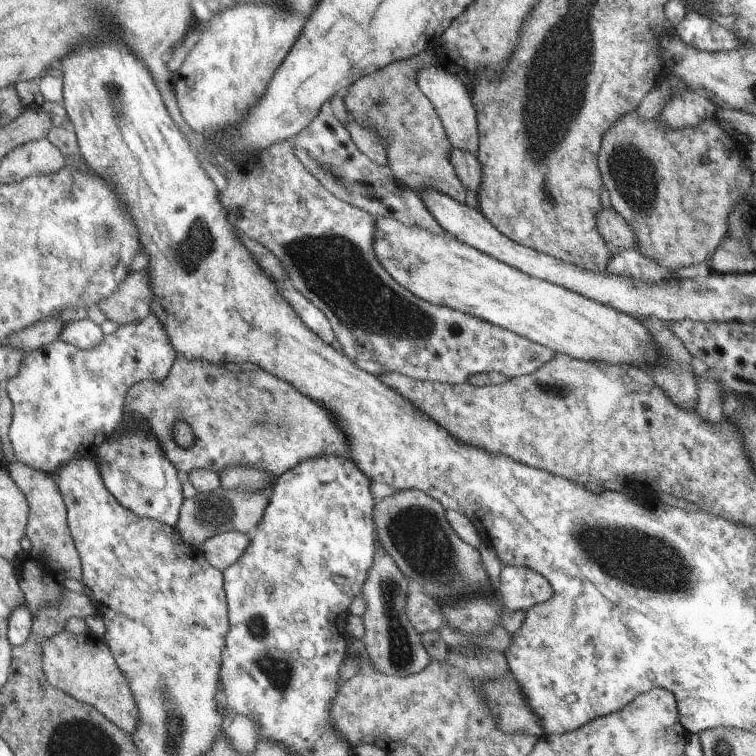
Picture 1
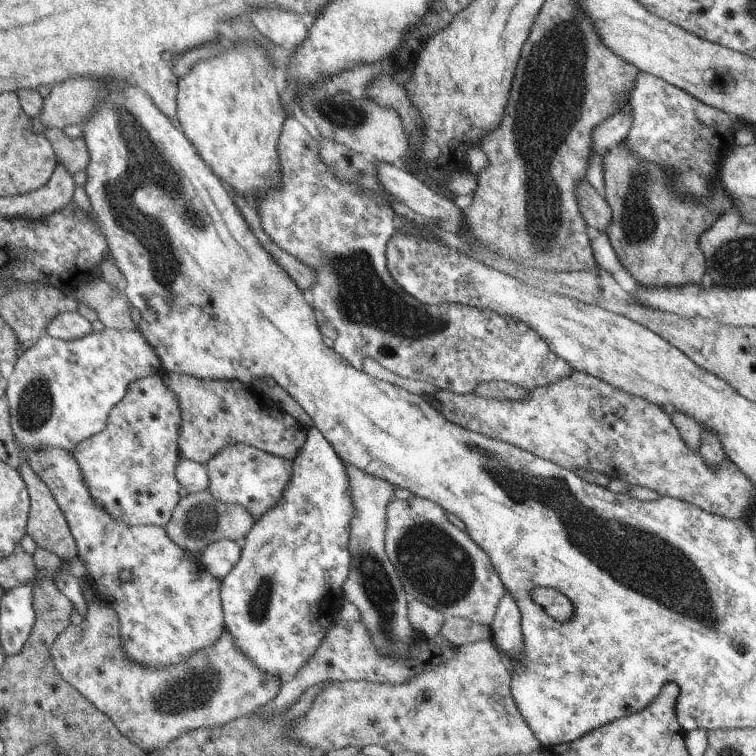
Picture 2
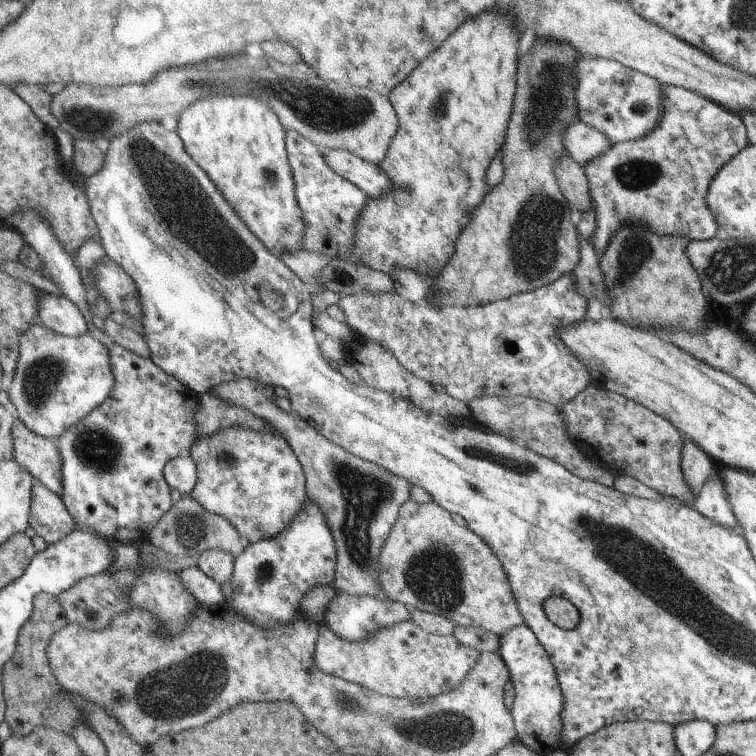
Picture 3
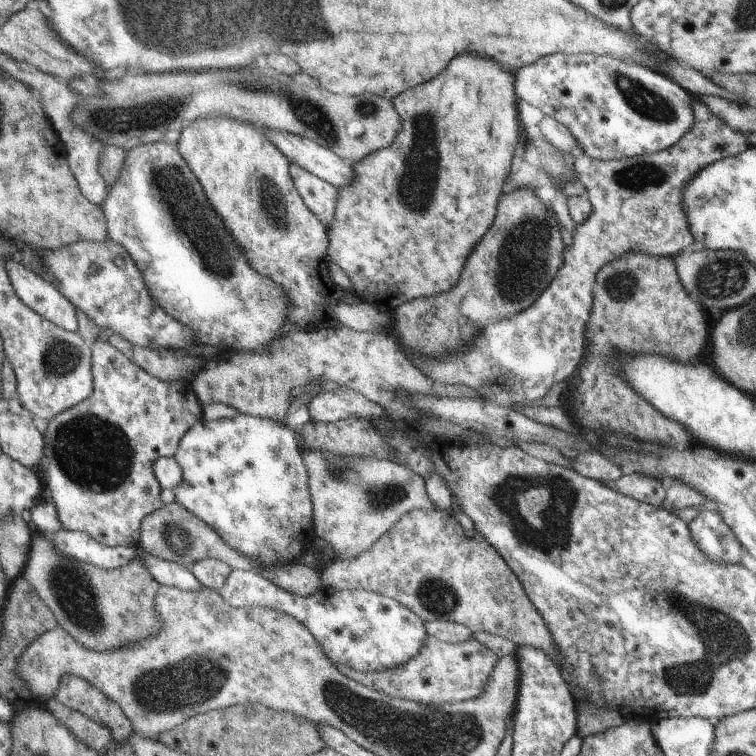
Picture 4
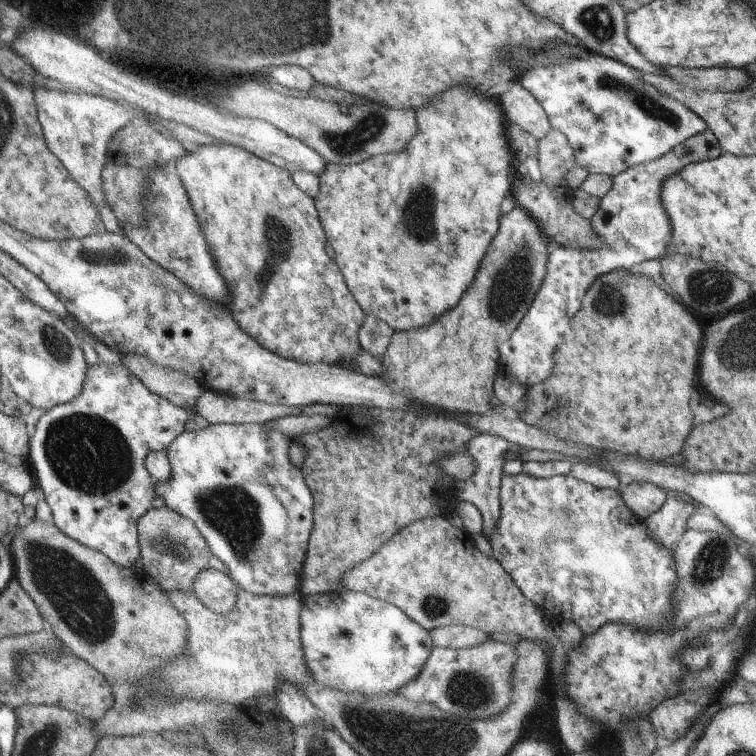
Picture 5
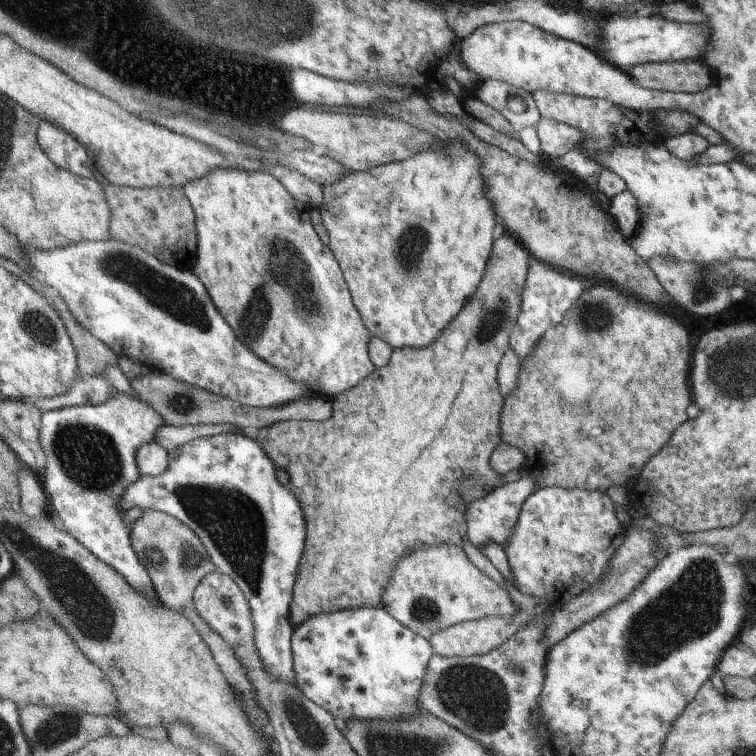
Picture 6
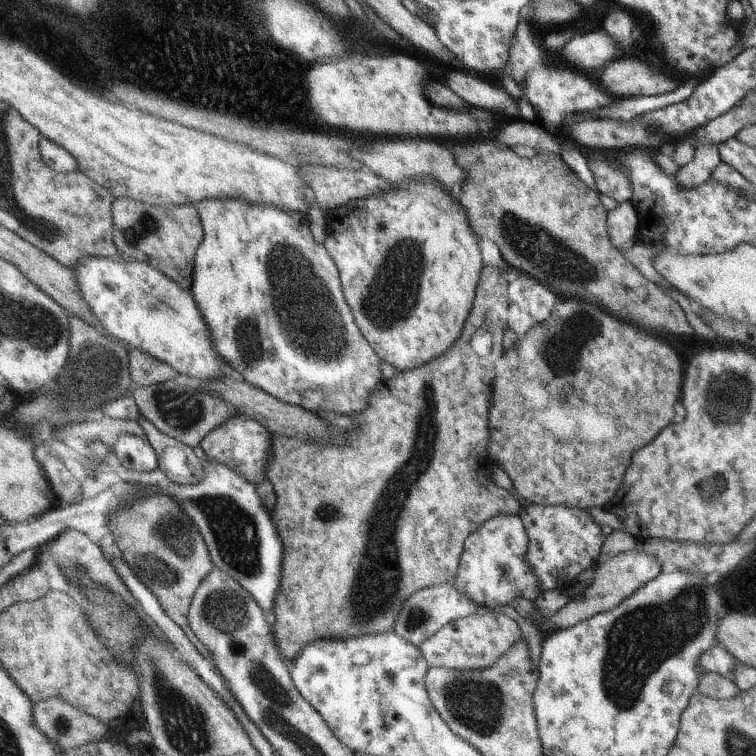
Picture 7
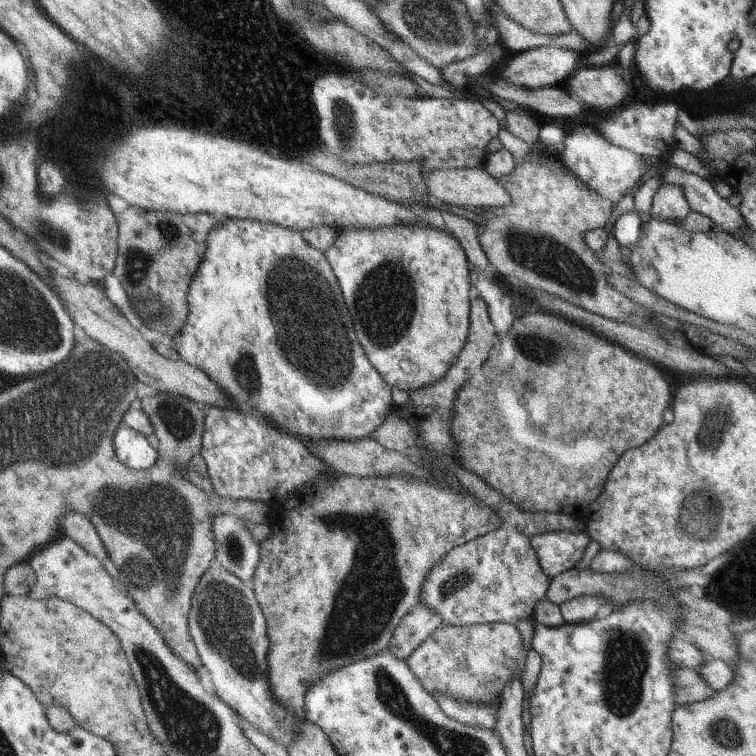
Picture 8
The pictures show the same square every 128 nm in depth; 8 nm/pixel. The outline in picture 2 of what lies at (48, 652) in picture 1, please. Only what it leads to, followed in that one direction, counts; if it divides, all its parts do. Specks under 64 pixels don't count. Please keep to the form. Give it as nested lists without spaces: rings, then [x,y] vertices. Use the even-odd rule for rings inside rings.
[[[91,602],[85,620],[81,624],[71,624],[57,639],[52,648],[56,668],[63,678],[74,686],[99,712],[106,713],[115,728],[127,740],[134,742],[145,752],[165,748],[171,739],[196,728],[218,727],[239,719],[261,707],[281,690],[281,682],[275,676],[267,676],[245,653],[239,652],[234,638],[224,630],[215,644],[193,652],[182,663],[167,668],[143,668],[127,656],[119,636],[119,616],[108,604]]]

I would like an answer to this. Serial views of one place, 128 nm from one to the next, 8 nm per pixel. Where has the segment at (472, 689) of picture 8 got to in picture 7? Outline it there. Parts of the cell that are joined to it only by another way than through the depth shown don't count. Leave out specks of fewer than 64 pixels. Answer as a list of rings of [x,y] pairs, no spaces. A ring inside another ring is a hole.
[[[477,612],[454,620],[453,623],[447,623],[417,648],[421,649],[423,660],[426,660],[429,668],[475,672],[475,670],[493,666],[521,638],[521,630],[515,620],[495,612]]]

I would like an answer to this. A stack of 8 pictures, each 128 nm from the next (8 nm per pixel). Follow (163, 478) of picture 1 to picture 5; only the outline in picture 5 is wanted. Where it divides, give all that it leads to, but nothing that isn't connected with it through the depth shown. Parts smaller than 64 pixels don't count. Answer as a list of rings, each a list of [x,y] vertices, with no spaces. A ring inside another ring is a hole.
[[[97,362],[88,370],[88,377],[86,378],[86,386],[83,392],[65,404],[56,406],[49,411],[46,411],[38,420],[34,435],[30,440],[30,447],[32,452],[29,456],[29,464],[35,475],[35,479],[40,485],[41,493],[50,506],[52,511],[53,522],[65,533],[81,544],[99,550],[103,556],[108,556],[116,565],[121,568],[128,568],[134,570],[135,562],[140,560],[140,550],[138,546],[138,520],[145,516],[146,512],[151,508],[151,500],[154,498],[154,487],[151,475],[145,470],[143,460],[149,452],[165,451],[169,443],[183,432],[185,420],[187,420],[187,412],[183,408],[173,406],[171,402],[167,402],[165,398],[149,392],[135,376],[131,376],[122,364],[106,364],[105,362]]]

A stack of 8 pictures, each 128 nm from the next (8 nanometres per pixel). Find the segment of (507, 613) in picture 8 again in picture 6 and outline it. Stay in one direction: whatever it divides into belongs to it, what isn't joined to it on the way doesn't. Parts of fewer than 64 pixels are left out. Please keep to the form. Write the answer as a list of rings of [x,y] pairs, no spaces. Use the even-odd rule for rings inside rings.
[[[521,476],[518,480],[505,483],[487,496],[479,500],[471,500],[467,504],[466,512],[466,534],[469,542],[478,550],[487,548],[487,544],[499,544],[504,550],[505,544],[509,544],[511,536],[514,535],[514,528],[518,524],[518,514],[529,496],[535,490],[535,482],[531,476]]]

